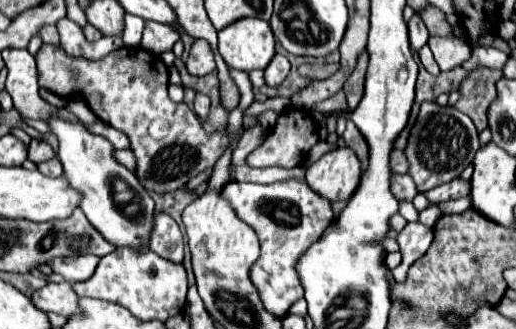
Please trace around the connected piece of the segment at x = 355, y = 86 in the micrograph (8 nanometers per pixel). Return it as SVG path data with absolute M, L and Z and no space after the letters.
M363 50L363 54L357 60L357 66L353 70L353 74L349 76L349 80L345 82L343 92L347 94L347 104L349 110L353 112L355 106L359 104L361 96L363 96L363 88L365 88L365 72L367 72L367 50Z

